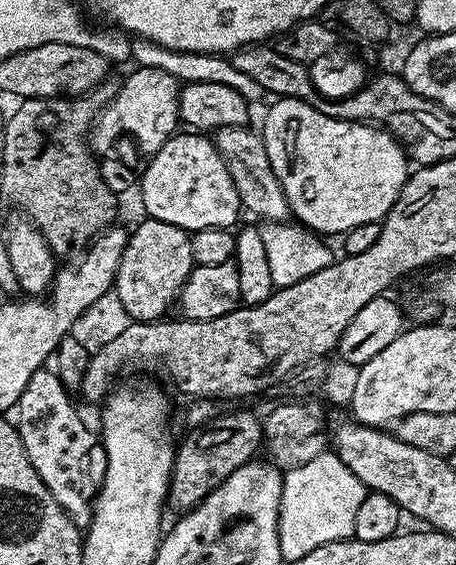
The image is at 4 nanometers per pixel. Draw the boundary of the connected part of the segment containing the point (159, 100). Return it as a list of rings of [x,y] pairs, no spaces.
[[[137,67],[134,73],[117,85],[117,93],[112,101],[101,110],[91,130],[91,148],[94,154],[105,155],[121,133],[137,140],[139,148],[145,155],[159,152],[163,143],[178,132],[181,116],[181,85],[176,77],[167,75],[167,71],[159,71],[155,67]]]

